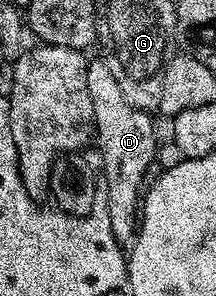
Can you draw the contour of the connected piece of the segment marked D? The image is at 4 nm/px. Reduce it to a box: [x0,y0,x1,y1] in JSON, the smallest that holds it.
[86,59,159,247]

